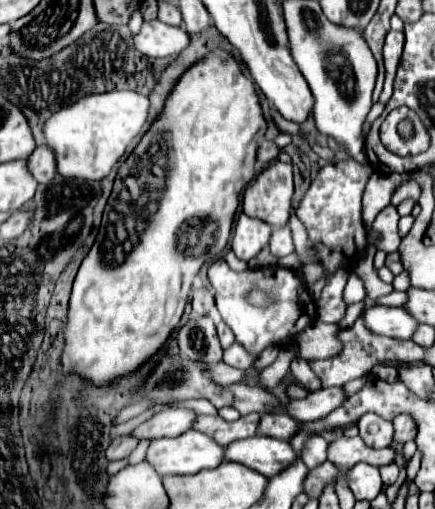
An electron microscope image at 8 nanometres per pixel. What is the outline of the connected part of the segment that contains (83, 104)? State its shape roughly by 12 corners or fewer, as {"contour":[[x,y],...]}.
{"contour":[[90,94],[44,122],[64,178],[102,180],[150,128],[148,96]]}

